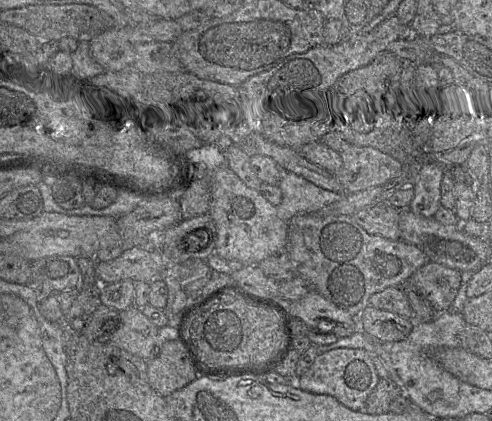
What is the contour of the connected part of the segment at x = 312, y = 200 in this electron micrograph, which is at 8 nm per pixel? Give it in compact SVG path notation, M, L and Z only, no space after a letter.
M279 167L279 171L278 186L282 197L276 209L278 217L285 222L298 214L317 213L345 194L323 189L282 167Z

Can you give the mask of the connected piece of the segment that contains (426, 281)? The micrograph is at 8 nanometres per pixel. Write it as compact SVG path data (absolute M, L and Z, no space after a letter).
M428 261L410 277L436 312L449 309L461 285L461 272L445 265Z

